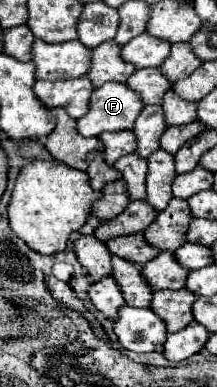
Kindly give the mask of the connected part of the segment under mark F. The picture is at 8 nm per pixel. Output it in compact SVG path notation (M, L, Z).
M107 82L93 90L87 114L77 120L77 132L89 138L103 132L131 130L139 110L143 110L143 104L129 86Z

